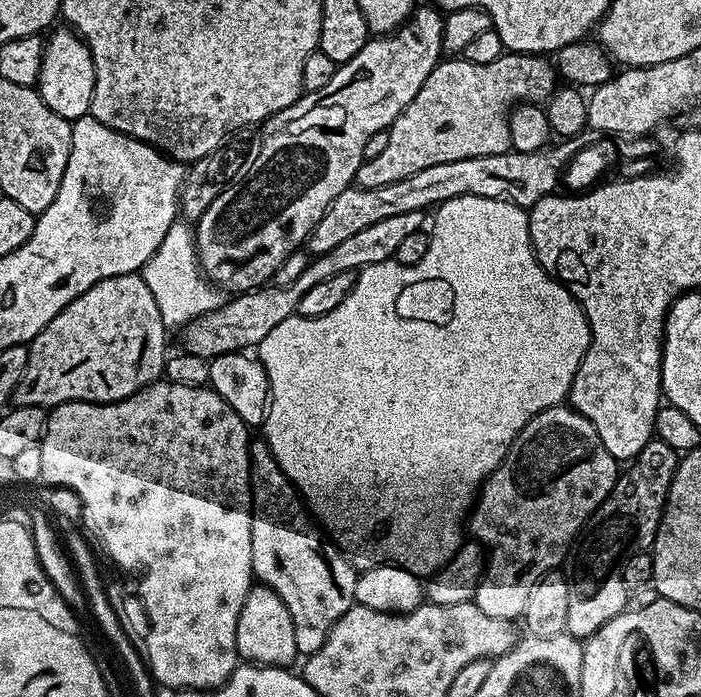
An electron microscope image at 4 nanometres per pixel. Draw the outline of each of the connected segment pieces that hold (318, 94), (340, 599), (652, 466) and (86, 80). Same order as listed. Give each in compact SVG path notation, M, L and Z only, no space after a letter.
M417 7L396 31L368 39L350 62L337 67L334 78L330 78L330 83L322 86L322 90L304 92L299 100L284 109L283 119L292 121L281 132L274 133L261 146L260 152L258 148L247 171L223 188L218 198L206 206L206 214L195 221L196 256L200 259L203 275L217 288L229 288L229 293L239 294L265 287L287 256L307 241L318 218L326 214L330 202L334 202L342 190L353 187L356 172L365 161L366 142L370 142L374 134L391 128L414 94L422 90L422 82L430 78L440 63L444 49L443 29L441 9Z
M263 438L249 443L248 462L248 482L252 485L252 575L263 587L274 590L274 594L286 602L286 610L290 610L290 618L294 622L294 646L301 657L307 658L320 649L322 642L326 642L334 622L338 622L338 618L342 618L342 614L346 614L346 610L356 603L354 586L358 572L353 561L318 527L300 491L292 485L290 478L286 478L286 474L282 474L270 446Z
M653 438L642 446L635 460L627 465L628 468L616 477L616 485L601 504L592 511L592 516L584 523L562 565L562 575L568 581L570 590L570 607L566 613L567 635L577 638L587 638L595 634L606 622L610 622L629 607L630 590L622 578L625 562L634 554L649 551L656 541L656 531L664 513L664 504L668 501L668 491L676 473L678 454L666 442Z
M57 27L44 41L42 54L42 70L38 81L41 98L62 119L74 122L78 118L89 115L94 94L94 58L90 54L88 44L67 27Z

